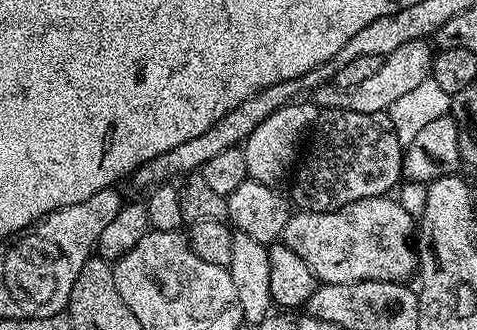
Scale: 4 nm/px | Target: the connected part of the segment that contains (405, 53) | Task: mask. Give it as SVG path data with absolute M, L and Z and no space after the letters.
M426 38L405 43L385 57L377 71L369 75L368 79L363 79L361 83L341 86L327 82L319 85L312 90L312 104L318 105L320 110L355 110L362 114L386 112L397 99L421 85L430 76L434 54L432 44Z

